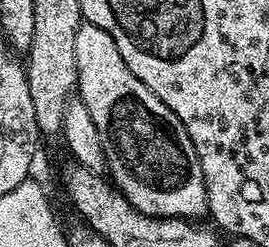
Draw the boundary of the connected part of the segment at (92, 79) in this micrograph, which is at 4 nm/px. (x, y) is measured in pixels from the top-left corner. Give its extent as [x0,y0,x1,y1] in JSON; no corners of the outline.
[75,23,208,218]

